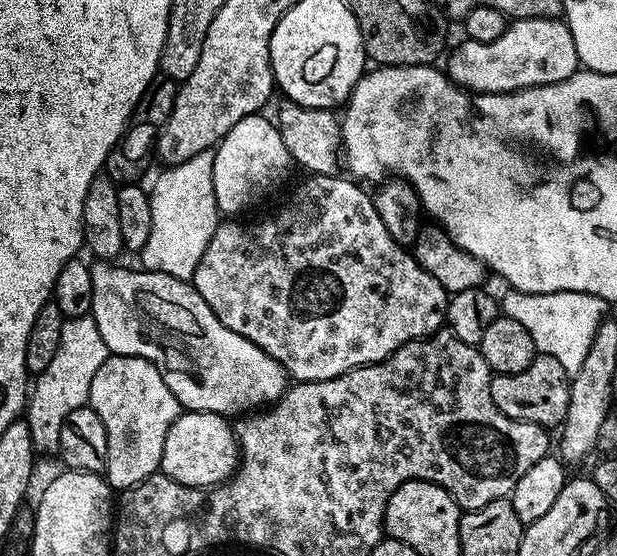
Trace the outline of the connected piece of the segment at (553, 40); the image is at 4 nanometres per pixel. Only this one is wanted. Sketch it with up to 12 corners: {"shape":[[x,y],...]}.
{"shape":[[564,19],[513,20],[468,38],[447,75],[470,92],[518,92],[578,71]]}

